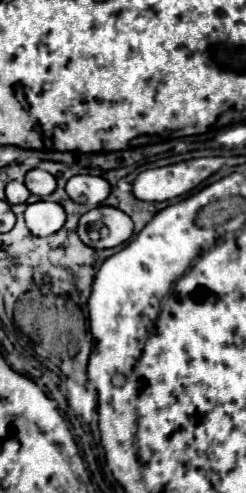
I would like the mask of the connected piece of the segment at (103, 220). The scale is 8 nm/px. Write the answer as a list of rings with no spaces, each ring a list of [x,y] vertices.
[[[96,207],[80,217],[78,237],[92,249],[116,247],[130,239],[134,229],[132,219],[114,207]]]

